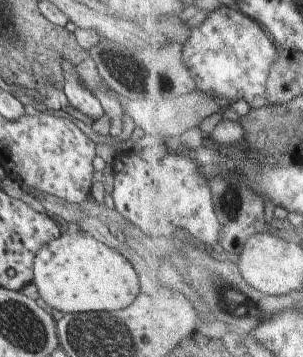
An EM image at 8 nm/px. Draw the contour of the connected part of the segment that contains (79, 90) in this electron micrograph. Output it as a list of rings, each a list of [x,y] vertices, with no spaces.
[[[64,58],[62,72],[64,72],[64,80],[62,82],[64,86],[62,89],[68,97],[70,106],[82,112],[84,116],[88,116],[92,122],[100,120],[104,113],[108,111],[103,108],[98,97],[92,94],[90,89],[86,88],[86,85],[78,78],[76,65]]]

